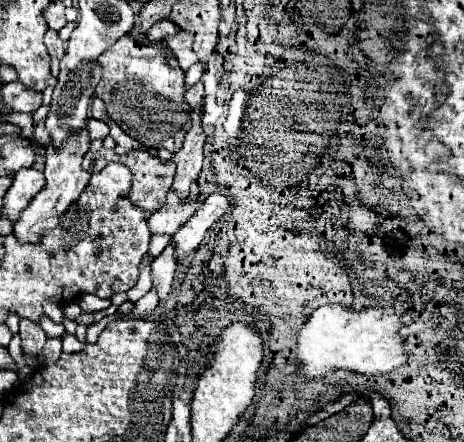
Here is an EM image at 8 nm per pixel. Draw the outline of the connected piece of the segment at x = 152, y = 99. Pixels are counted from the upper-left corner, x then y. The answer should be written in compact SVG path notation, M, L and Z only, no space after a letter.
M131 35L121 37L109 51L99 57L103 67L103 79L97 85L97 97L105 101L109 117L133 139L137 139L147 149L167 149L175 153L181 149L183 139L191 127L191 107L185 101L185 73L179 67L177 59L163 45L145 45Z

